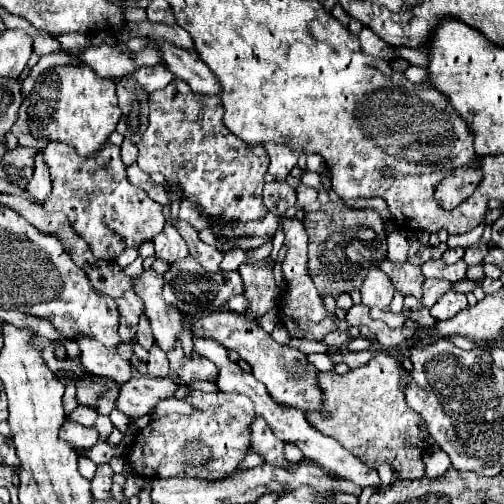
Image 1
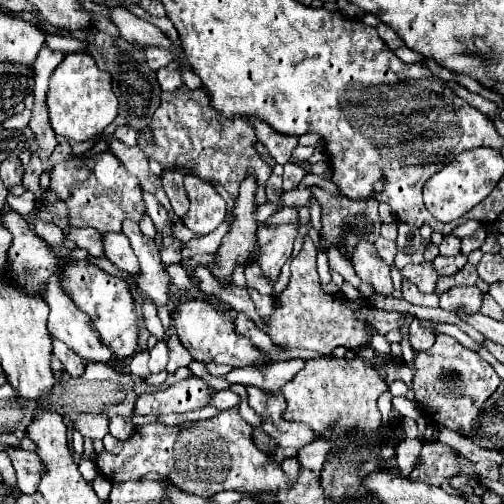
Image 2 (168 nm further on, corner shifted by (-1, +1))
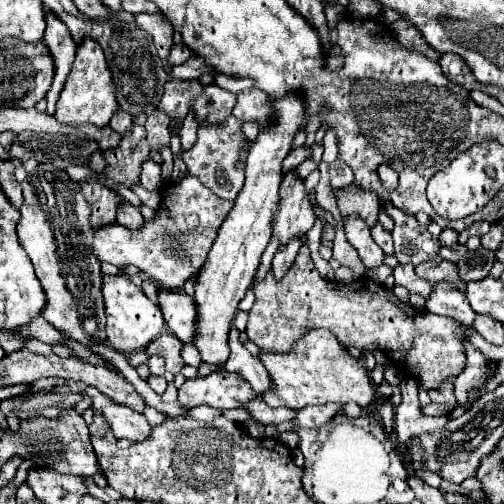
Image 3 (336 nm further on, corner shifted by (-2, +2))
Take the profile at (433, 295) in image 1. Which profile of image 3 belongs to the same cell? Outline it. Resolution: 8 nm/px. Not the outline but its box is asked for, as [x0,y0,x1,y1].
[458,246,496,282]

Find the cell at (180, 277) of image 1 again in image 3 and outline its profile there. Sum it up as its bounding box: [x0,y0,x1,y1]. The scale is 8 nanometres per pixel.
[272,236,302,278]

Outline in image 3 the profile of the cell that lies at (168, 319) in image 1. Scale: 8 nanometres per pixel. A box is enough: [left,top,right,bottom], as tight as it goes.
[116,200,144,230]

